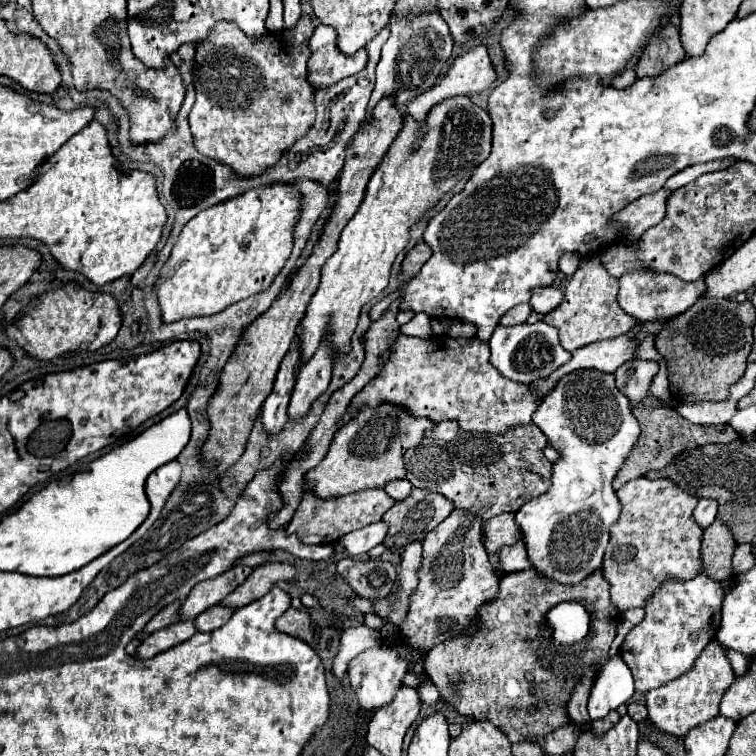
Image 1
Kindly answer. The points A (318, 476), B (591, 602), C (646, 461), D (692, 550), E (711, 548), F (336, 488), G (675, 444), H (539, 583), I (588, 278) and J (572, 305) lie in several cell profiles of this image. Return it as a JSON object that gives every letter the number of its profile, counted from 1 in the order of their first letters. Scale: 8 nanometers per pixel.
{"A":1,"B":2,"C":3,"D":4,"E":5,"F":1,"G":3,"H":2,"I":6,"J":6}

